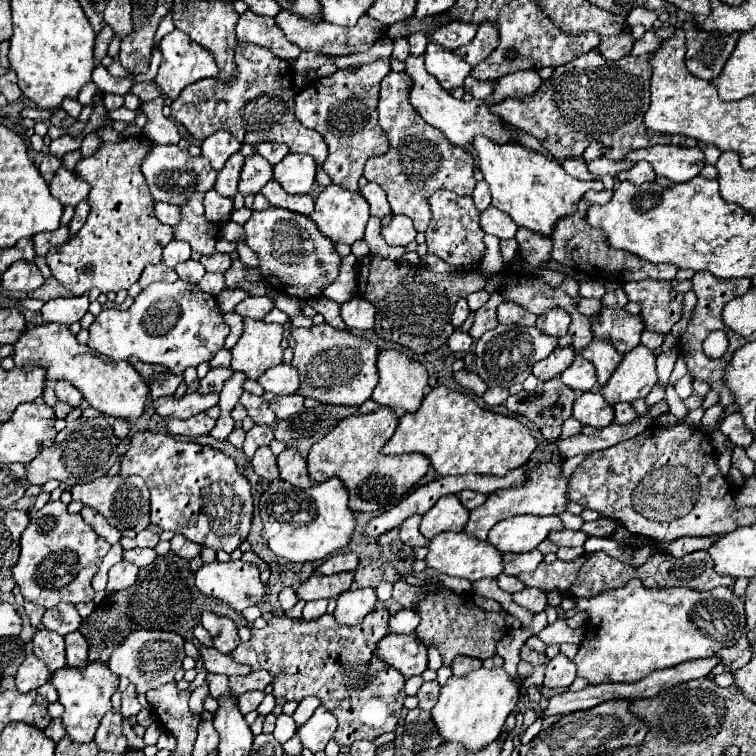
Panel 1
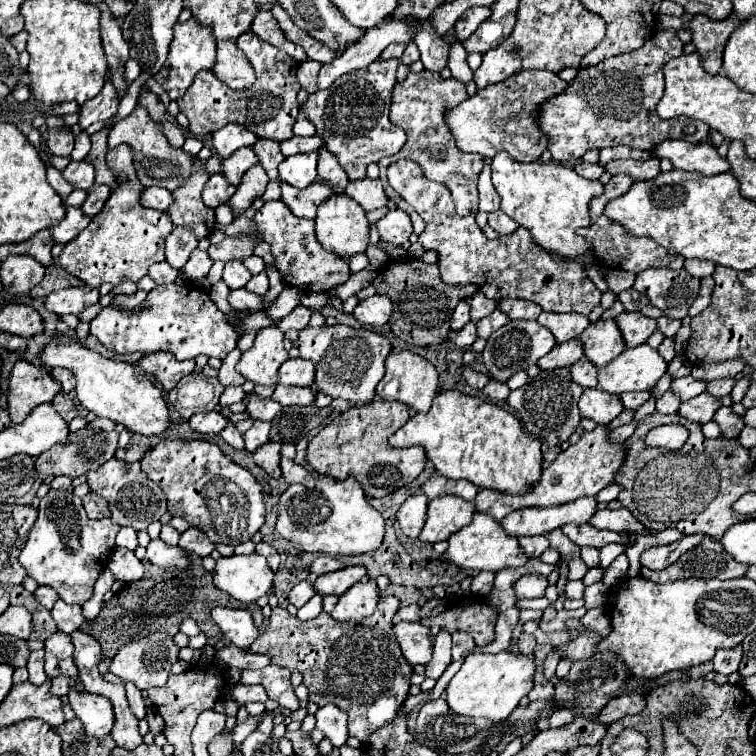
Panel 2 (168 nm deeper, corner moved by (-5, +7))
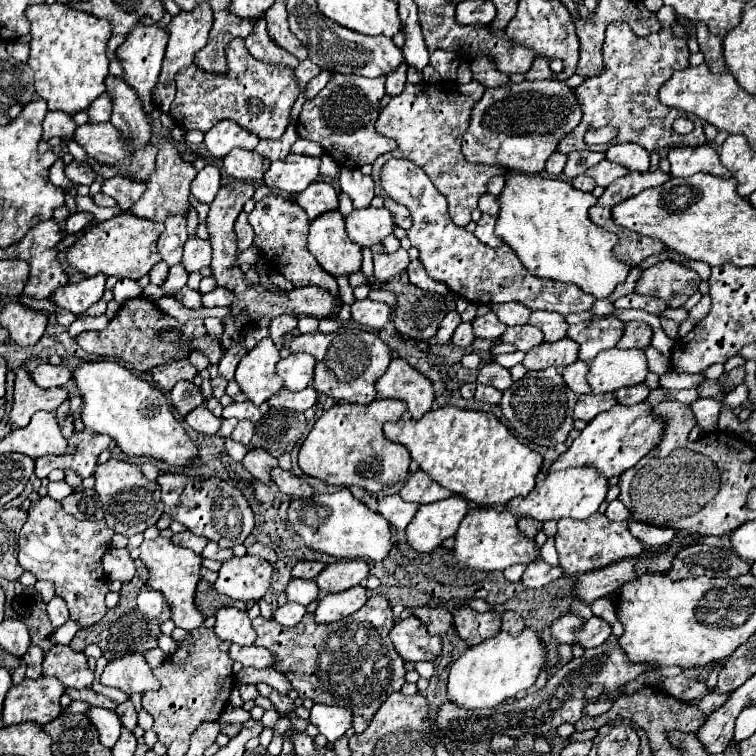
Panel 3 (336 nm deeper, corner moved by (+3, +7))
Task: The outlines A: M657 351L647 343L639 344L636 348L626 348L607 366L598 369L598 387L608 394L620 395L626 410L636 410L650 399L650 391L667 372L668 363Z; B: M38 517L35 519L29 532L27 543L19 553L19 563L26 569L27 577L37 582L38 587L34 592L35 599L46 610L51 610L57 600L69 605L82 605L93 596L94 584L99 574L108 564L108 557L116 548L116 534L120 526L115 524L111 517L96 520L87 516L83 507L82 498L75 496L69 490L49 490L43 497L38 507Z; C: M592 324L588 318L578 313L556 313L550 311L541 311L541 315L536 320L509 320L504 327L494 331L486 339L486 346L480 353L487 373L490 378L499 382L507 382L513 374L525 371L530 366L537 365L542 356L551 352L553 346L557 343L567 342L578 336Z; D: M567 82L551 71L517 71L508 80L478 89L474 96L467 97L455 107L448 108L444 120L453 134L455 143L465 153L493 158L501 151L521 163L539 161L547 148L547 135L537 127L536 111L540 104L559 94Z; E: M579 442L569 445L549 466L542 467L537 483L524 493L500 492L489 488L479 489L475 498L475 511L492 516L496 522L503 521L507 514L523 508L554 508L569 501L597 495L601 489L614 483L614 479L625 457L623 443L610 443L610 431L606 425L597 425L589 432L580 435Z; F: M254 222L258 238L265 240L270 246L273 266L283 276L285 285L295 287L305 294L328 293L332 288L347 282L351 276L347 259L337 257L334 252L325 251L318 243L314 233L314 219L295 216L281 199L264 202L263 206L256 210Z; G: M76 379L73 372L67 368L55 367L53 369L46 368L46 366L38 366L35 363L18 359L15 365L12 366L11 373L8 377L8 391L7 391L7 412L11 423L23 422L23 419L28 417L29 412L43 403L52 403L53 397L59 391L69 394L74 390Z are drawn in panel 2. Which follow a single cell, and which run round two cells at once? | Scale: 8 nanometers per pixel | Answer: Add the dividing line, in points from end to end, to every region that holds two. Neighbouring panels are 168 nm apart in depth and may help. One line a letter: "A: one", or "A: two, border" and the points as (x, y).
A: two, border (649, 391), (625, 391), (620, 395)
B: two, border (38, 586), (46, 585), (50, 587), (58, 595), (59, 599)
C: two, border (535, 321), (546, 327), (558, 342)
D: one
E: one
F: one
G: two, border (50, 369), (49, 373), (60, 384), (62, 390)

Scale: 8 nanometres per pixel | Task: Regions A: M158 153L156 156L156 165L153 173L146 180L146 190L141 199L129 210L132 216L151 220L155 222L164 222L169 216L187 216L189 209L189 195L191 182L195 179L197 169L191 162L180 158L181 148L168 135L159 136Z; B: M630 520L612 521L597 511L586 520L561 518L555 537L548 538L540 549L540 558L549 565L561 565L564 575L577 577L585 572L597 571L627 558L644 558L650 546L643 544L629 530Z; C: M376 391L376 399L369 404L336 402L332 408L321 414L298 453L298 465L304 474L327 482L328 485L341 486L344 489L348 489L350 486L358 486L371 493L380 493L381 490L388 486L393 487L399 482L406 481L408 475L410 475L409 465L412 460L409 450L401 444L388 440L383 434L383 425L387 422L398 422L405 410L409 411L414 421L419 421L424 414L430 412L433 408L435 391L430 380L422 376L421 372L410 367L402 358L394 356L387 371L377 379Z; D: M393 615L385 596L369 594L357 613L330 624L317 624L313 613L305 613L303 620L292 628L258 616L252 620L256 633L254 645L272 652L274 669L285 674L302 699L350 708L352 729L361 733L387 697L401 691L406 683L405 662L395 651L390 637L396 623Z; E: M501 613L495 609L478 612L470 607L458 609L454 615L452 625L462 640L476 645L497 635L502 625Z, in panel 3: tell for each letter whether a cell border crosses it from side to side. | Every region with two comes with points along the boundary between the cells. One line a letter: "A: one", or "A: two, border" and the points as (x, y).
A: one
B: two, border (554, 537), (556, 551), (559, 564)
C: two, border (376, 397), (401, 399), (408, 409)
D: one
E: one

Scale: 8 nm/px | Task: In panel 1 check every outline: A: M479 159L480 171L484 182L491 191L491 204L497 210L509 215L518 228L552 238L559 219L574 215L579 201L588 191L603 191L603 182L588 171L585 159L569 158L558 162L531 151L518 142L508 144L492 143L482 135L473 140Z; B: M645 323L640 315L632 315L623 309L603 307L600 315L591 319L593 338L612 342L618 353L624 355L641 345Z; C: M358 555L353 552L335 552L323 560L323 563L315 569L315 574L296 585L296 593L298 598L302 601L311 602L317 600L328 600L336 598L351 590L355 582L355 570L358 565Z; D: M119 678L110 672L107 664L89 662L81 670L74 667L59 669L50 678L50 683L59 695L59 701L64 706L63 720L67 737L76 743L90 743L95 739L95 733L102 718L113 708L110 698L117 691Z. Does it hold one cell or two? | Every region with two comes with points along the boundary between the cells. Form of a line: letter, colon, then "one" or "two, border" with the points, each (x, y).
A: two, border (561, 162), (561, 166), (572, 177), (582, 180), (597, 179)
B: one
C: two, border (354, 572), (344, 571), (329, 575), (315, 574)
D: one

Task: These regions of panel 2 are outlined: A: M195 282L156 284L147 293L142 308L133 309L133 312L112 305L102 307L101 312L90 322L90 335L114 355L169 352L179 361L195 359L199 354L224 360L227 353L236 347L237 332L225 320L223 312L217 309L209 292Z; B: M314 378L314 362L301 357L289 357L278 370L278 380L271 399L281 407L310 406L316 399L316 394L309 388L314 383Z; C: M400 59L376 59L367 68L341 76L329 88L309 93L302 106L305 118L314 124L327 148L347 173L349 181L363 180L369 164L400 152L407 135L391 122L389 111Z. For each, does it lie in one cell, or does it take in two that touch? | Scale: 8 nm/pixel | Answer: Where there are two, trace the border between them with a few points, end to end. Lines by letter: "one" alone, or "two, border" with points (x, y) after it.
A: one
B: two, border (276, 385), (292, 385), (308, 387)
C: one

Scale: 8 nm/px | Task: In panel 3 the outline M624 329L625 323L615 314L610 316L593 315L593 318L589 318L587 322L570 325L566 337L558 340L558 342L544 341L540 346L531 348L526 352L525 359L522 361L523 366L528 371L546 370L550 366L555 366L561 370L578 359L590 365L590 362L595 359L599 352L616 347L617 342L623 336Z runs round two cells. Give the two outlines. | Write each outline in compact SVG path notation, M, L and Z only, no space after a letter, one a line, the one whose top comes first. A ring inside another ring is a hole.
M617 315L594 316L587 322L570 325L566 337L578 344L578 359L590 365L599 352L616 347L625 323Z
M568 337L558 342L546 342L526 352L523 366L528 371L546 370L550 366L563 369L578 360L578 344Z

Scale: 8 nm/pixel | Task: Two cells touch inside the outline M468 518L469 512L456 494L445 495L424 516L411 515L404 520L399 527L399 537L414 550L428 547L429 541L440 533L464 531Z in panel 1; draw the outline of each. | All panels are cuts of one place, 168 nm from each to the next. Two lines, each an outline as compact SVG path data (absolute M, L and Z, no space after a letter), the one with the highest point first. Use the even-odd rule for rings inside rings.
M456 494L445 495L422 516L419 531L425 540L430 541L440 533L464 531L468 518L469 512L461 505Z
M411 515L404 520L399 529L399 537L404 545L407 545L416 550L417 548L424 548L429 546L429 541L425 540L424 535L420 534L419 525L422 516Z

